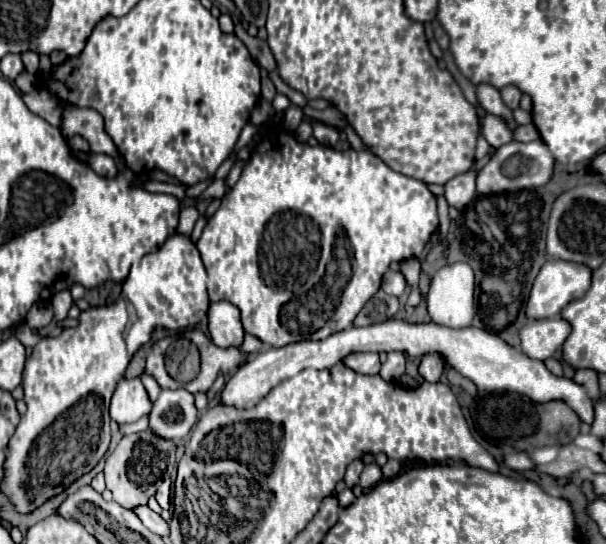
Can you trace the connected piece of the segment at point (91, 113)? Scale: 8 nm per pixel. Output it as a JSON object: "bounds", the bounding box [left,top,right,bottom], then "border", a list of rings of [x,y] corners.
{"bounds":[61,106,117,156],"border":[[[67,106],[63,112],[61,132],[65,138],[71,138],[73,134],[81,134],[89,142],[91,152],[117,156],[117,146],[113,144],[111,136],[105,132],[103,116],[93,108]]]}

